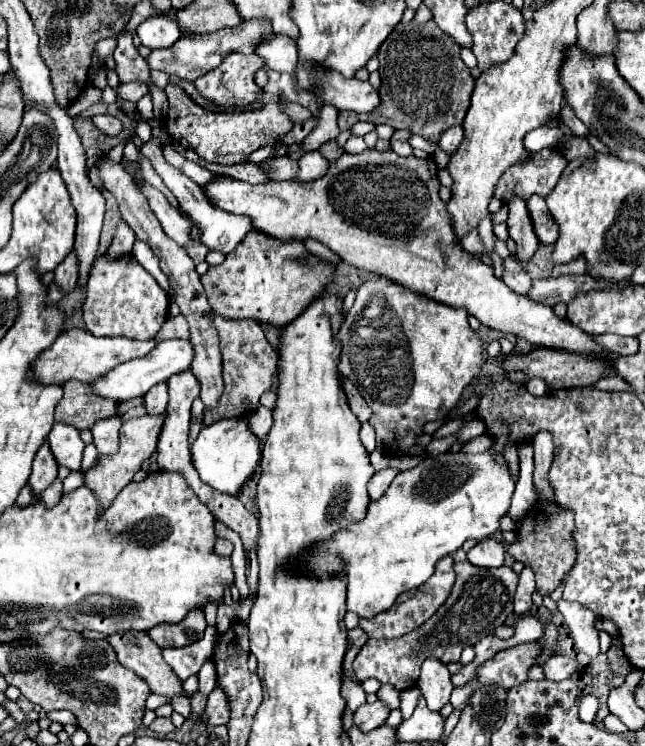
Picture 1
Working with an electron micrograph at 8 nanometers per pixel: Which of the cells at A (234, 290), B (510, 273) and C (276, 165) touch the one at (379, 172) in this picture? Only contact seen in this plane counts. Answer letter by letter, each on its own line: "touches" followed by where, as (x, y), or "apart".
A: touches (274, 238)
B: touches (512, 289)
C: touches (281, 180)

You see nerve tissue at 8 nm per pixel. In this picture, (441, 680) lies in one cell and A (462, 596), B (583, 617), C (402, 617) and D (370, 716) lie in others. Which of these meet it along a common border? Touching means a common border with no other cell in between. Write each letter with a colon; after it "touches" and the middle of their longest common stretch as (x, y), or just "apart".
A: touches (424, 661)
B: apart
C: apart
D: apart

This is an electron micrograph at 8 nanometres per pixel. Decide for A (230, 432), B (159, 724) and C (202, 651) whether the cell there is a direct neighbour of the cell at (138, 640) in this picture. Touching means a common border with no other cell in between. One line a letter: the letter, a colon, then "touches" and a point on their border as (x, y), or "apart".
A: apart
B: apart
C: touches (170, 666)

